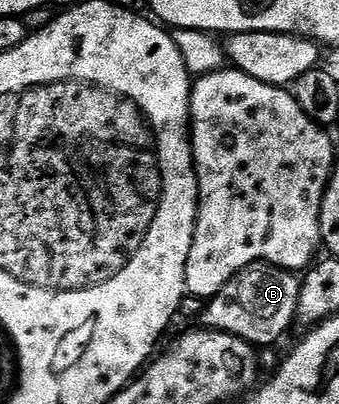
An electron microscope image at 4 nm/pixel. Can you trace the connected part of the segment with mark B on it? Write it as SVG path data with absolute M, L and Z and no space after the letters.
M251 263L249 267L239 271L213 299L207 300L205 311L199 315L199 322L209 331L230 333L234 337L245 339L257 349L263 349L271 343L278 342L291 327L294 327L300 304L301 282L301 276L295 271L275 267L272 263Z

